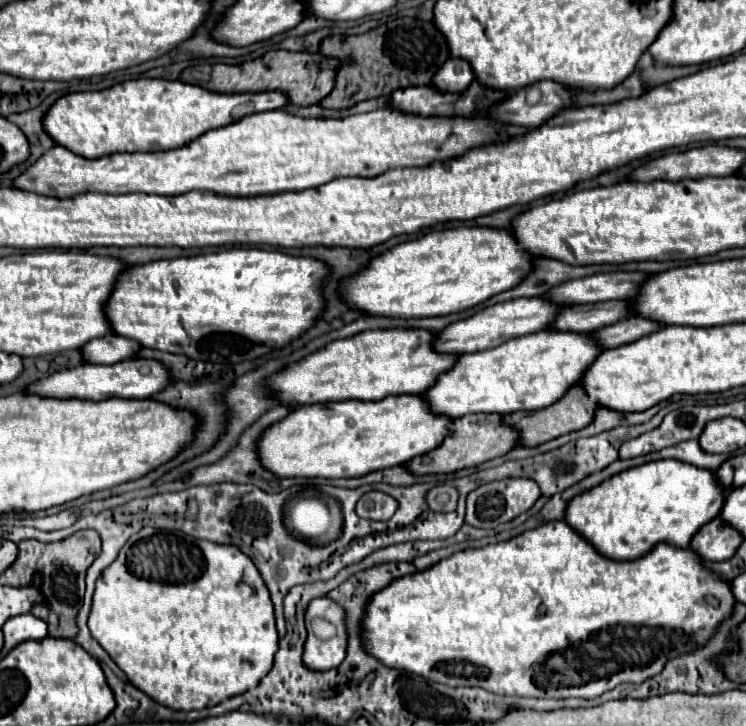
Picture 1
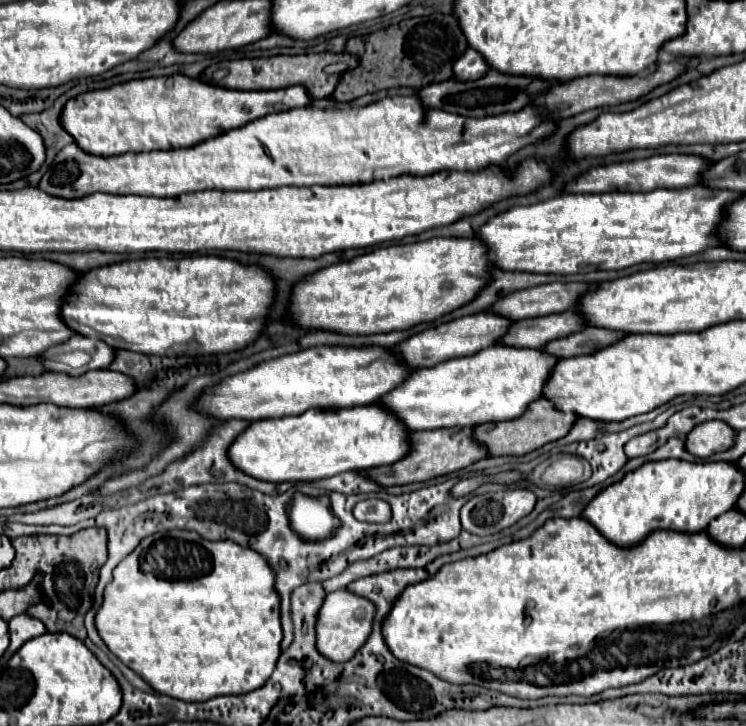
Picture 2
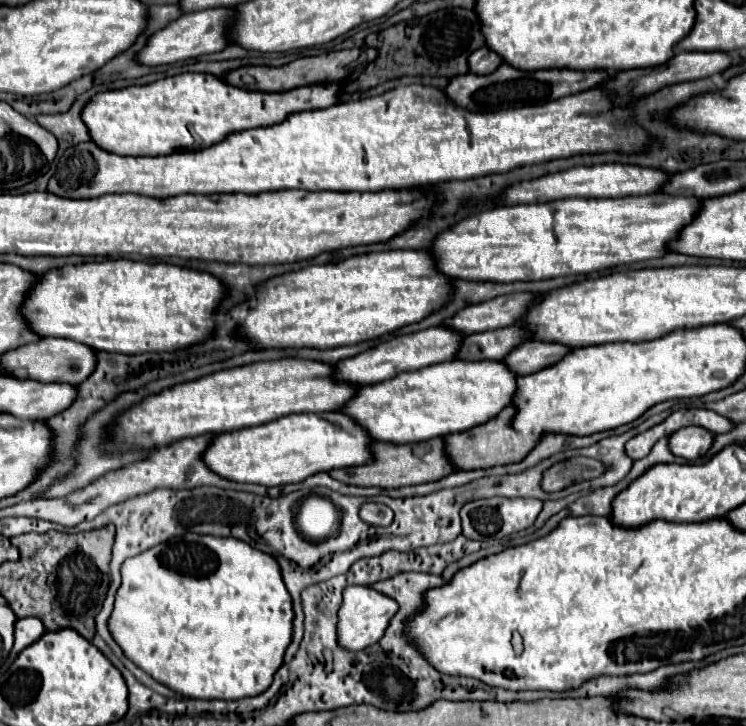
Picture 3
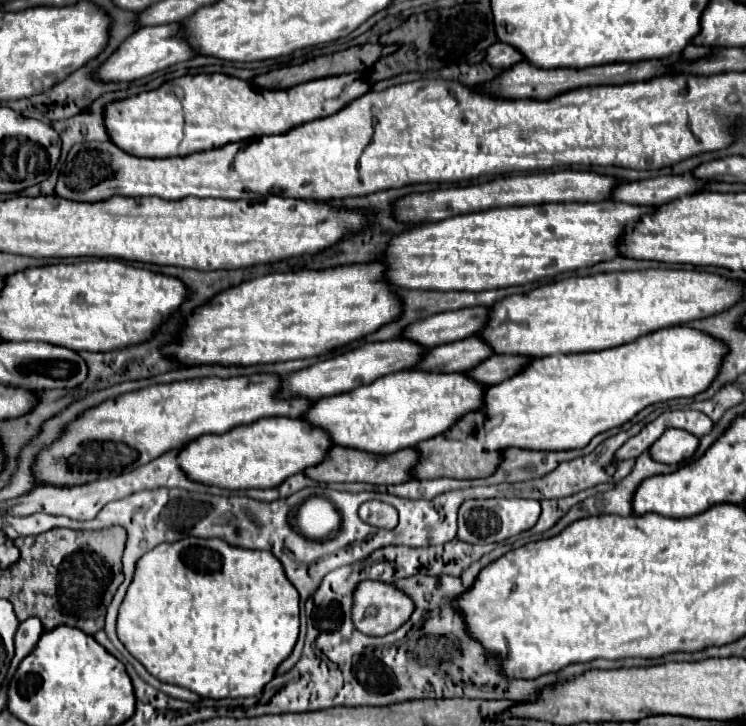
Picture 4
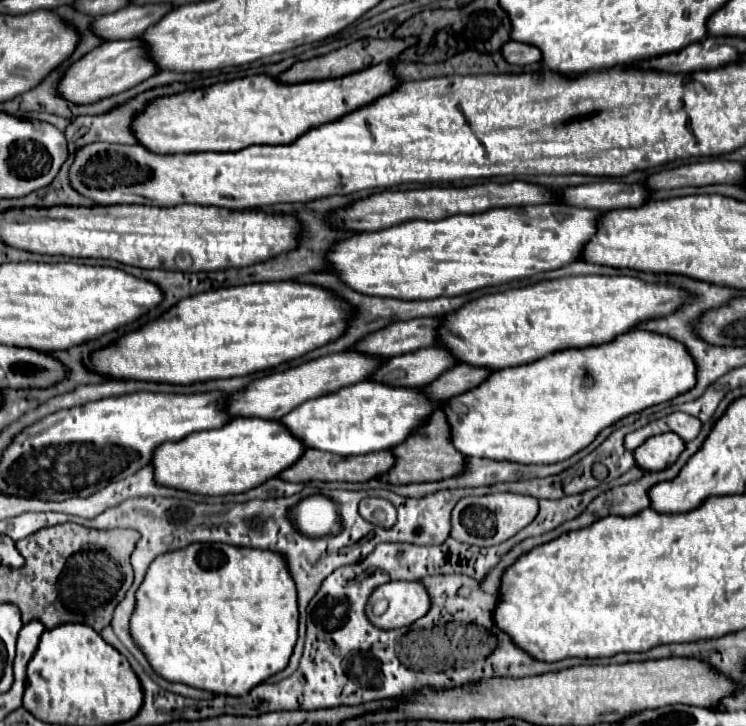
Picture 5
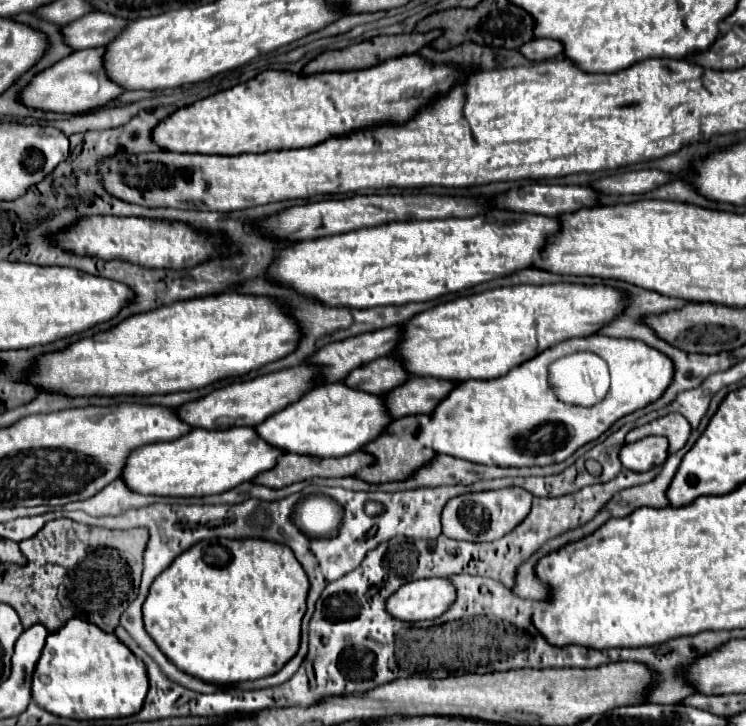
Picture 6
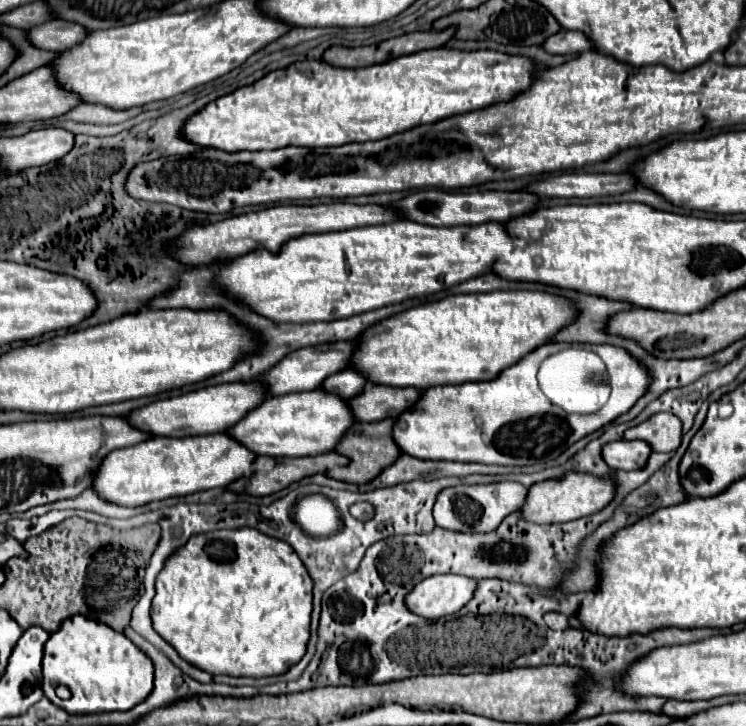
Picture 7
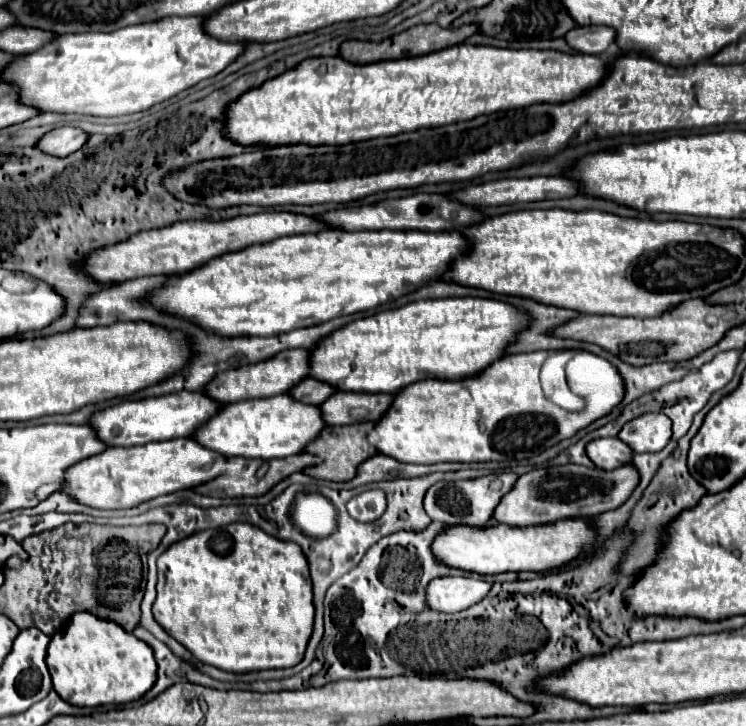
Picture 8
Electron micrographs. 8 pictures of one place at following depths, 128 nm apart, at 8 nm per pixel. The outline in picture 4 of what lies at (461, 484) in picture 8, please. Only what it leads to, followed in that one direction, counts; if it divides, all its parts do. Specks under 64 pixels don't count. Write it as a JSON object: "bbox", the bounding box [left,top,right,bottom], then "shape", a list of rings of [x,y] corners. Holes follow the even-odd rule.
{"bbox":[458,498,540,544],"shape":[[[528,498],[466,500],[458,510],[458,540],[468,544],[494,544],[530,530],[540,516],[540,502]]]}

